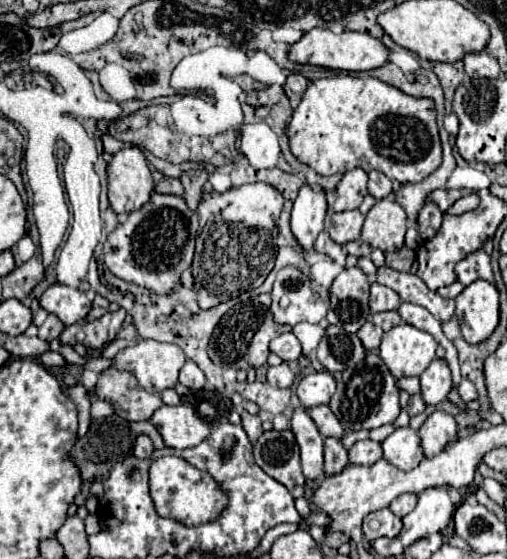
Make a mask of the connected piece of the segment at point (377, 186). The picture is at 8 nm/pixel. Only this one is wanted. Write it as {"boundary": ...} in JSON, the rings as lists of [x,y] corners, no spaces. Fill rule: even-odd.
{"boundary":[[[371,171],[371,173],[369,173],[367,189],[369,189],[369,193],[371,193],[375,199],[389,197],[389,195],[391,195],[391,179],[389,179],[385,173],[381,173],[381,171]]]}

